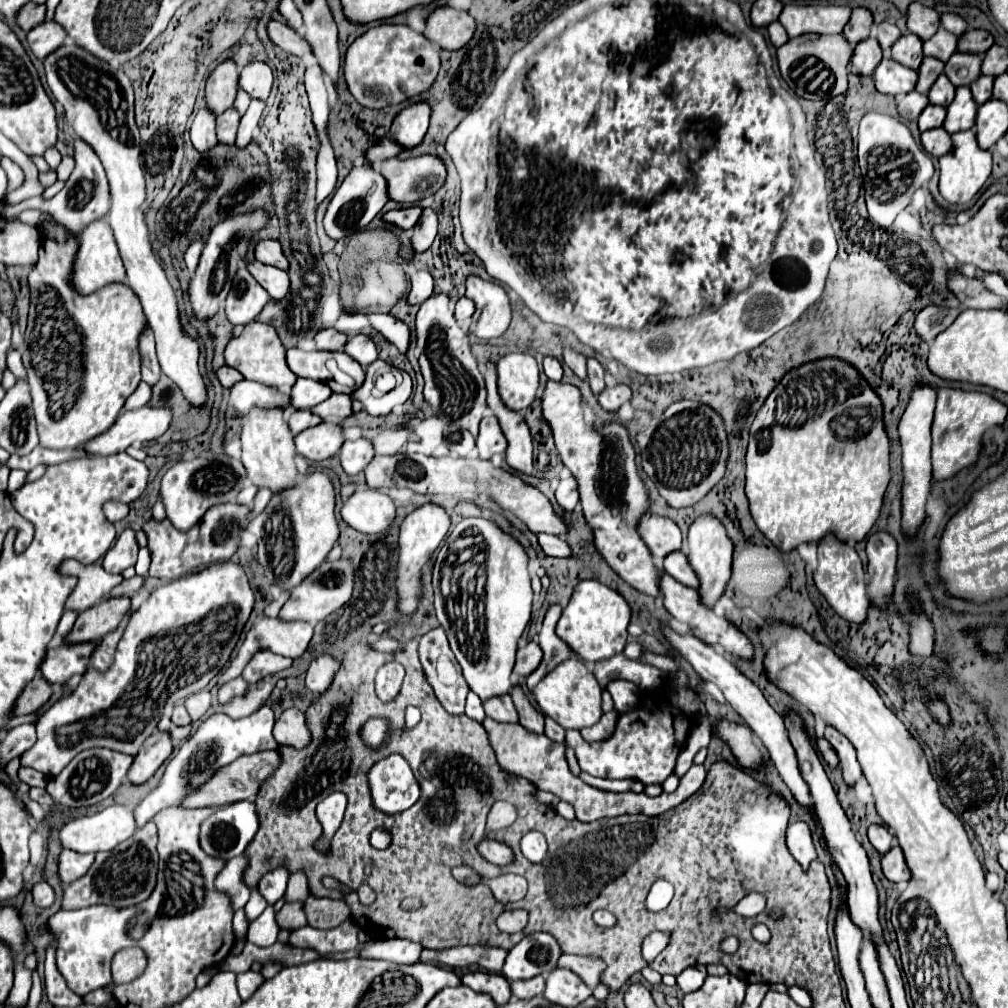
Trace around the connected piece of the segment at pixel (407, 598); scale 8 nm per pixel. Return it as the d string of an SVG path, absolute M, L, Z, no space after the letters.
M424 503L422 507L414 509L410 515L406 515L404 523L400 525L400 553L398 553L398 615L408 617L416 611L418 599L420 599L420 573L422 567L428 563L436 547L442 543L450 529L450 517L444 507L436 503Z

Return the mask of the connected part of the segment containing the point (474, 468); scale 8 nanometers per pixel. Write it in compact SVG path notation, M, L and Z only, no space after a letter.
M398 453L398 455L376 455L366 467L366 483L372 489L382 487L408 487L420 495L448 495L448 493L476 493L476 495L492 495L492 499L506 511L512 511L518 519L522 519L530 531L534 533L550 533L564 537L570 529L566 515L558 513L550 499L540 493L536 487L524 483L518 475L496 469L490 461L482 459L452 459L452 457L428 457L420 453Z

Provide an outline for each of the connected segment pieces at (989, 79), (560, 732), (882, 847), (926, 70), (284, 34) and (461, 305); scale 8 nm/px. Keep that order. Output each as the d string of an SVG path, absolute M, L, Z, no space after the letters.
M982 75L982 77L978 77L978 81L974 81L974 85L970 85L974 101L978 105L986 103L992 97L992 83L994 83L992 75Z
M550 717L544 719L544 735L550 737L552 741L558 741L558 743L564 741L564 729L556 721L552 721Z
M870 825L868 827L868 839L874 845L874 849L880 851L882 855L888 853L888 849L892 845L892 835L888 833L888 829L884 825Z
M924 57L922 61L922 67L918 69L920 77L918 77L918 85L916 85L916 91L918 93L928 93L930 87L934 85L934 81L938 79L938 75L944 71L944 63L940 59L934 59L934 57Z
M268 21L266 25L268 29L268 37L274 45L278 45L282 51L290 53L290 55L298 55L304 57L310 53L310 45L306 39L302 39L294 29L290 29L288 25L282 25L278 21Z
M468 297L458 299L458 303L456 303L456 319L458 319L458 321L470 319L472 313L474 313L474 303L472 303Z

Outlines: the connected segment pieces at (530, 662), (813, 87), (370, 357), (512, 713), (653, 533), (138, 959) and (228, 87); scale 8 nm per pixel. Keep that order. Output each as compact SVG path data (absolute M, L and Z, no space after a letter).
M528 641L526 647L518 649L514 673L522 675L522 677L528 677L532 671L538 669L540 661L542 661L542 649L540 649L540 645L534 643L534 641Z
M802 35L778 49L778 67L788 87L804 99L832 99L848 89L848 67L854 47L842 35Z
M354 335L352 339L348 339L348 343L344 345L344 351L354 357L362 367L370 365L372 361L378 359L378 351L374 341L368 335Z
M510 695L506 697L498 697L498 699L490 699L484 701L484 711L488 717L492 717L494 721L502 721L502 723L518 723L518 711L510 699Z
M646 513L638 525L638 533L642 535L642 539L646 539L646 545L656 557L658 565L664 561L666 555L684 549L682 533L672 519Z
M134 947L122 949L114 955L112 961L112 983L116 987L130 983L142 973L144 967L146 967L146 955L142 953L142 949L134 949Z
M232 59L220 63L206 81L204 103L216 117L232 107L238 91L238 67Z

